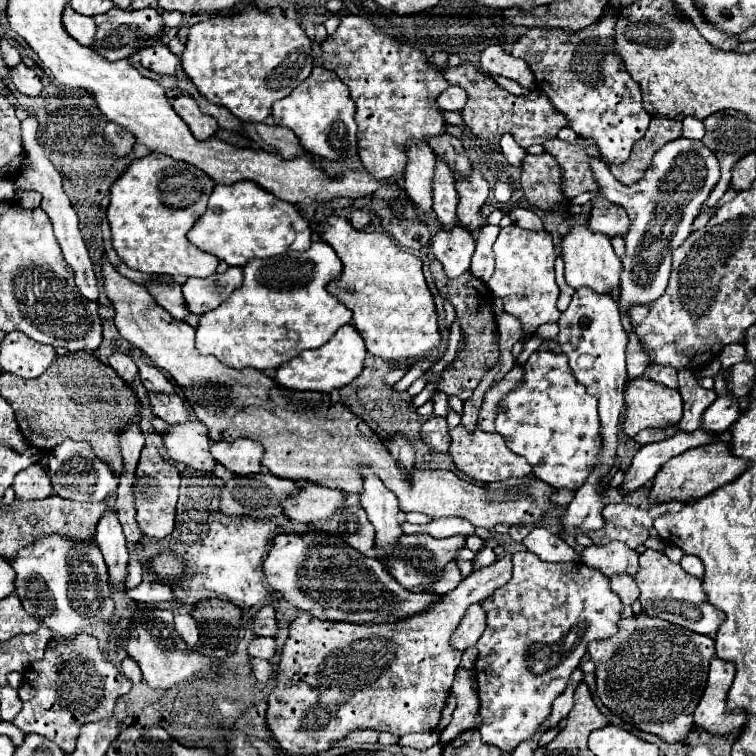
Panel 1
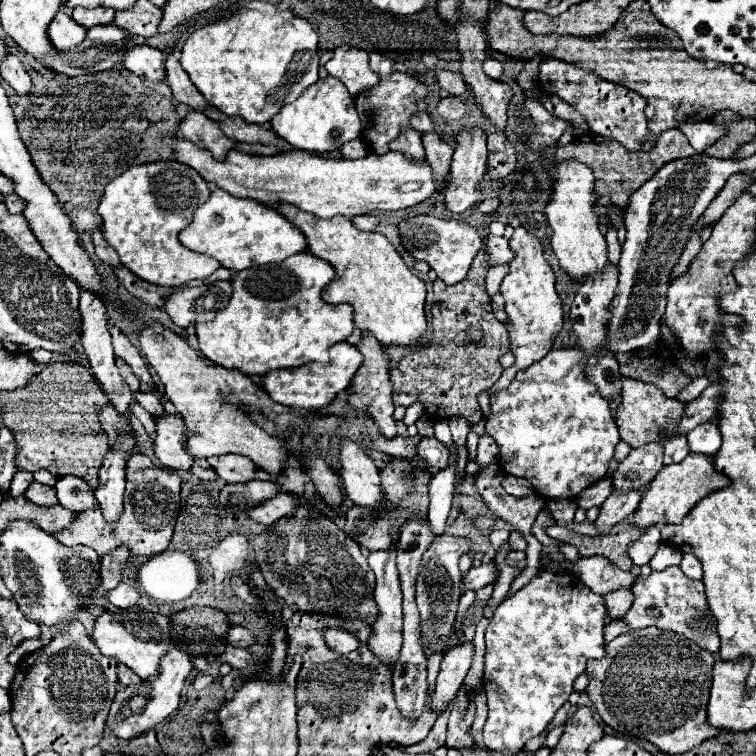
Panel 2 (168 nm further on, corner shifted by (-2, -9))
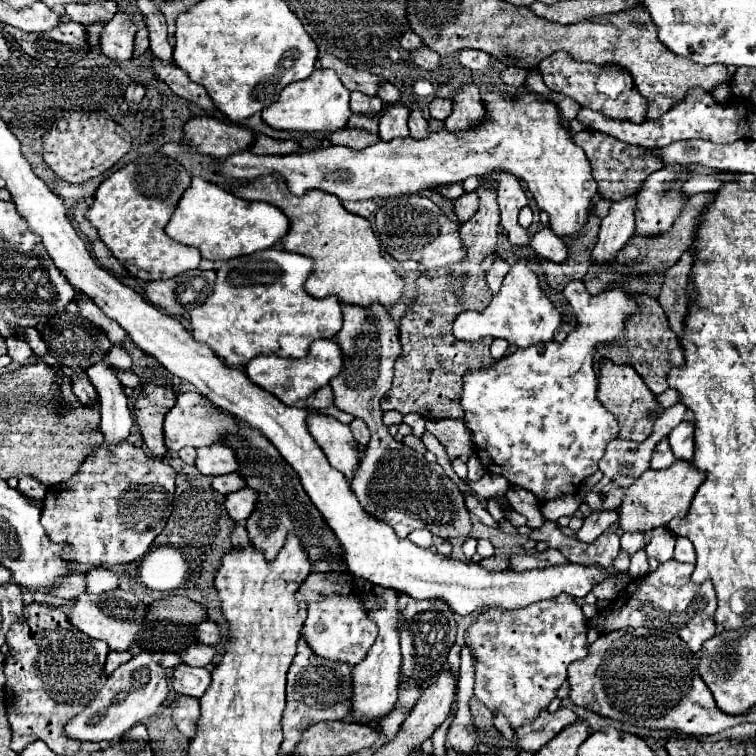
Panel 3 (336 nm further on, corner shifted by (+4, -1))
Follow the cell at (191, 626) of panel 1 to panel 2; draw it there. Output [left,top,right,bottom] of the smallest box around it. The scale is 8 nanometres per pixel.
[107,646,193,738]

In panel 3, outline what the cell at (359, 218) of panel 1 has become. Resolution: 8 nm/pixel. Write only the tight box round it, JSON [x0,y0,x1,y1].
[343,200,377,218]

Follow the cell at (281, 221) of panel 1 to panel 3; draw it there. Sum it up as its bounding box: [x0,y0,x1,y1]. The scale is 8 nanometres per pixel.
[165,178,287,260]

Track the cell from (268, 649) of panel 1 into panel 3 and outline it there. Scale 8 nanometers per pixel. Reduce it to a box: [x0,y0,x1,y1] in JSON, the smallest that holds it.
[177,644,217,666]

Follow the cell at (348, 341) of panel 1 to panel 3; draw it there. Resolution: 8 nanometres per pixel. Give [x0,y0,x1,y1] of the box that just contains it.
[245,340,343,406]

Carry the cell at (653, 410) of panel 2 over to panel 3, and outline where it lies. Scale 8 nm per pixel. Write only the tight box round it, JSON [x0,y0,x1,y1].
[597,360,663,442]

